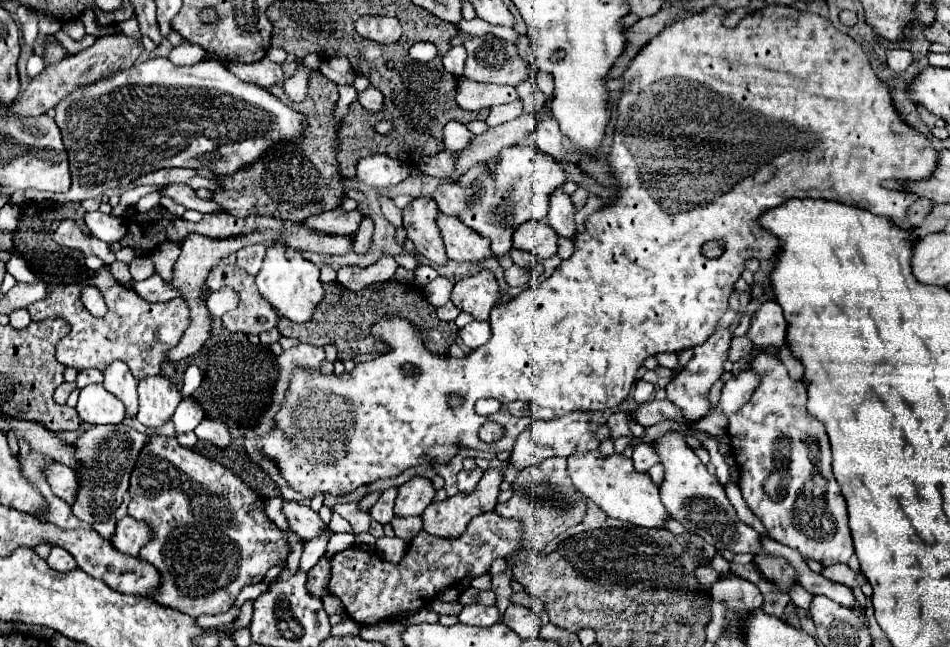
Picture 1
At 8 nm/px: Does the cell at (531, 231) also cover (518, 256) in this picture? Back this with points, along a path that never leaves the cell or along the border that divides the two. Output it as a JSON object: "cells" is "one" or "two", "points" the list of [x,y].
{"cells":"two","points":[[513,247],[518,250],[525,250],[531,252],[532,254],[535,254],[540,260]]}

